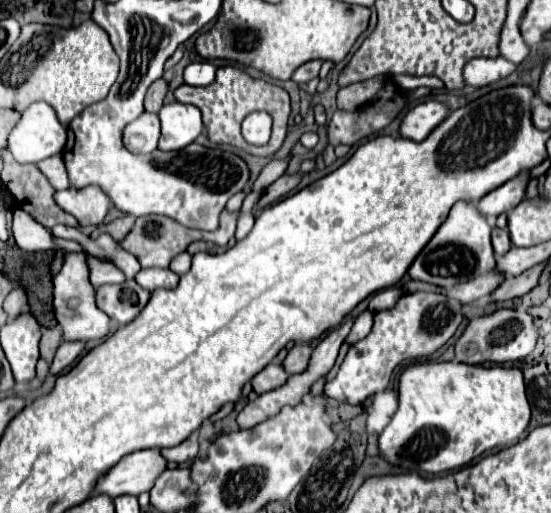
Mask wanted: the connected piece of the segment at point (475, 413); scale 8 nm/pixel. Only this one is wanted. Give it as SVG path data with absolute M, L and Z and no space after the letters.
M418 362L410 364L398 378L398 410L380 434L382 456L408 472L450 472L470 464L492 448L516 444L530 422L530 404L524 378L518 368L468 366L460 362Z

